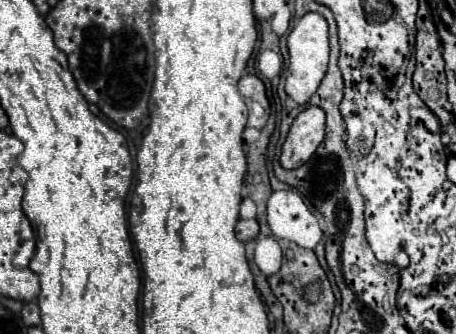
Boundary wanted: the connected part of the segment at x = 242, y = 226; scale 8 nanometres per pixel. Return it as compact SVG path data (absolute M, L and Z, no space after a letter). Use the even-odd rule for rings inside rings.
M248 219L248 221L238 221L236 225L236 237L240 241L250 241L258 235L258 221L256 219Z

